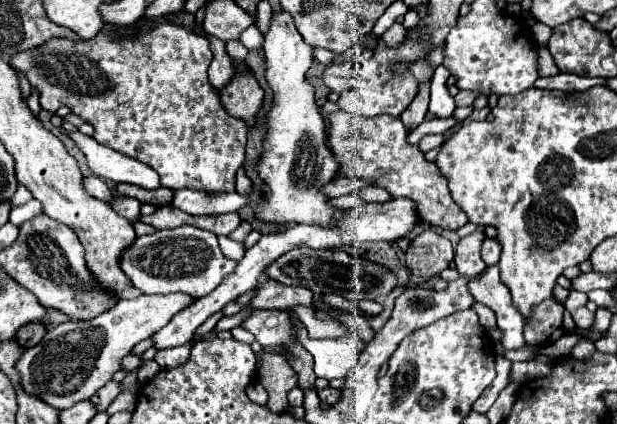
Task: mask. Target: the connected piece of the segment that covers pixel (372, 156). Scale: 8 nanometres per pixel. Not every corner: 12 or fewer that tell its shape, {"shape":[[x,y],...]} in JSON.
{"shape":[[327,115],[347,177],[409,197],[423,221],[469,219],[399,117]]}

